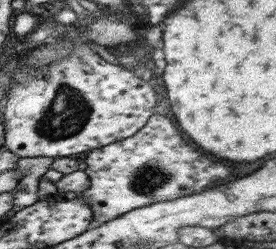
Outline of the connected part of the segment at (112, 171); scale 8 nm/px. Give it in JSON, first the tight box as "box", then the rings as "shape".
{"box":[81,113,229,229],"shape":[[[157,113],[137,134],[92,150],[85,162],[85,171],[92,180],[91,188],[81,193],[81,197],[94,209],[91,229],[143,206],[203,192],[209,189],[209,184],[229,176],[229,168],[223,166],[223,162],[199,152],[181,136],[167,116]]]}

